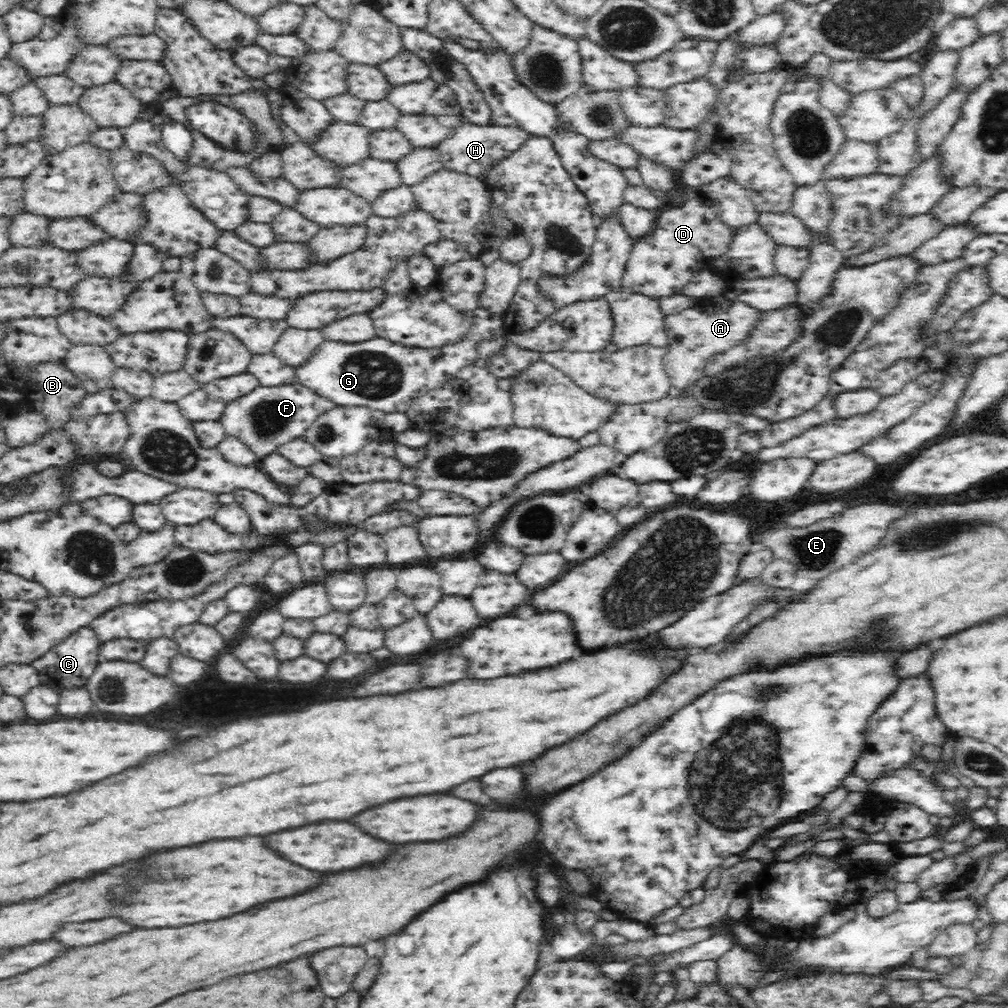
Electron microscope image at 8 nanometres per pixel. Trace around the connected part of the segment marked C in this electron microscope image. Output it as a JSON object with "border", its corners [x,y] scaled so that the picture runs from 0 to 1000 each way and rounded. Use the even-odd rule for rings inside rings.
{"border":[[[85,620],[83,623],[77,623],[62,637],[50,643],[44,651],[38,652],[36,656],[32,657],[32,660],[40,667],[40,677],[54,681],[58,687],[75,681],[83,682],[88,671],[93,667],[94,661],[100,656],[98,652],[100,638],[95,626],[89,620]]]}

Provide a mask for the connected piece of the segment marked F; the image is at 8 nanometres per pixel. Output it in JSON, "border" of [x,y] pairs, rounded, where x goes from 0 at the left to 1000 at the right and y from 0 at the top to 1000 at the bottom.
{"border":[[[298,380],[286,383],[256,383],[248,391],[228,398],[218,420],[224,424],[224,431],[238,434],[259,456],[273,449],[281,440],[302,435],[308,422],[329,405],[333,405],[331,398]]]}

